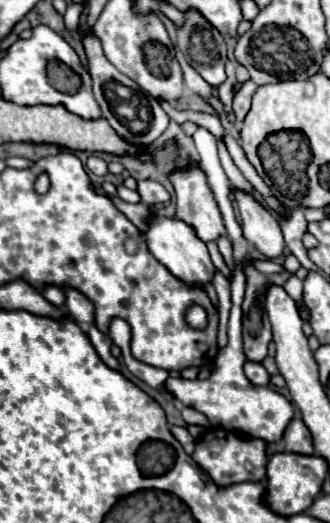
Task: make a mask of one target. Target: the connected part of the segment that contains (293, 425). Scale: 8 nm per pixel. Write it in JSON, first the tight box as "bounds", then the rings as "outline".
{"bounds":[284,419,314,455],"outline":[[[292,419],[288,423],[284,431],[284,445],[286,445],[286,451],[292,451],[292,453],[302,453],[302,455],[314,453],[310,431],[306,429],[302,419]]]}

